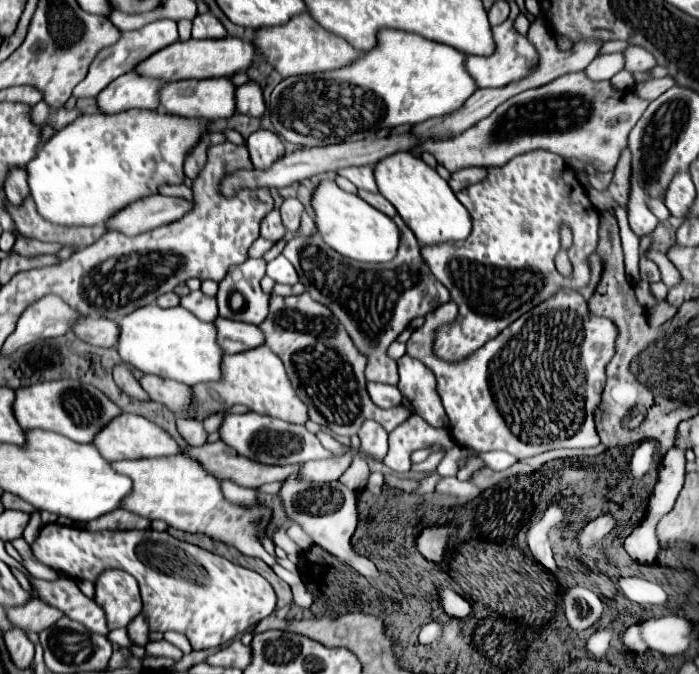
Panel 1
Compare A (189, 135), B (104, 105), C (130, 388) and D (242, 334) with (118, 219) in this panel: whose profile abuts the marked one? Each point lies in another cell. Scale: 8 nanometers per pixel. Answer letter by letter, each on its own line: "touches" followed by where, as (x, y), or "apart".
A: touches (128, 205)
B: apart
C: apart
D: apart

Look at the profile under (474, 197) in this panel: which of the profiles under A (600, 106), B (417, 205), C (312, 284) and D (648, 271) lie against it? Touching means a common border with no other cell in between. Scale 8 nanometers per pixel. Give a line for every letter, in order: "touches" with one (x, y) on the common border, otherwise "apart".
A: touches (529, 151)
B: touches (457, 239)
C: touches (432, 272)
D: apart

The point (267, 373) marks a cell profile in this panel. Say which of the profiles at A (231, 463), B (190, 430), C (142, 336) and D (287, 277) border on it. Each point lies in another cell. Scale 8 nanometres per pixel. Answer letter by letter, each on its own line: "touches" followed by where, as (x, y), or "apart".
A: apart
B: touches (197, 420)
C: touches (214, 380)
D: apart

